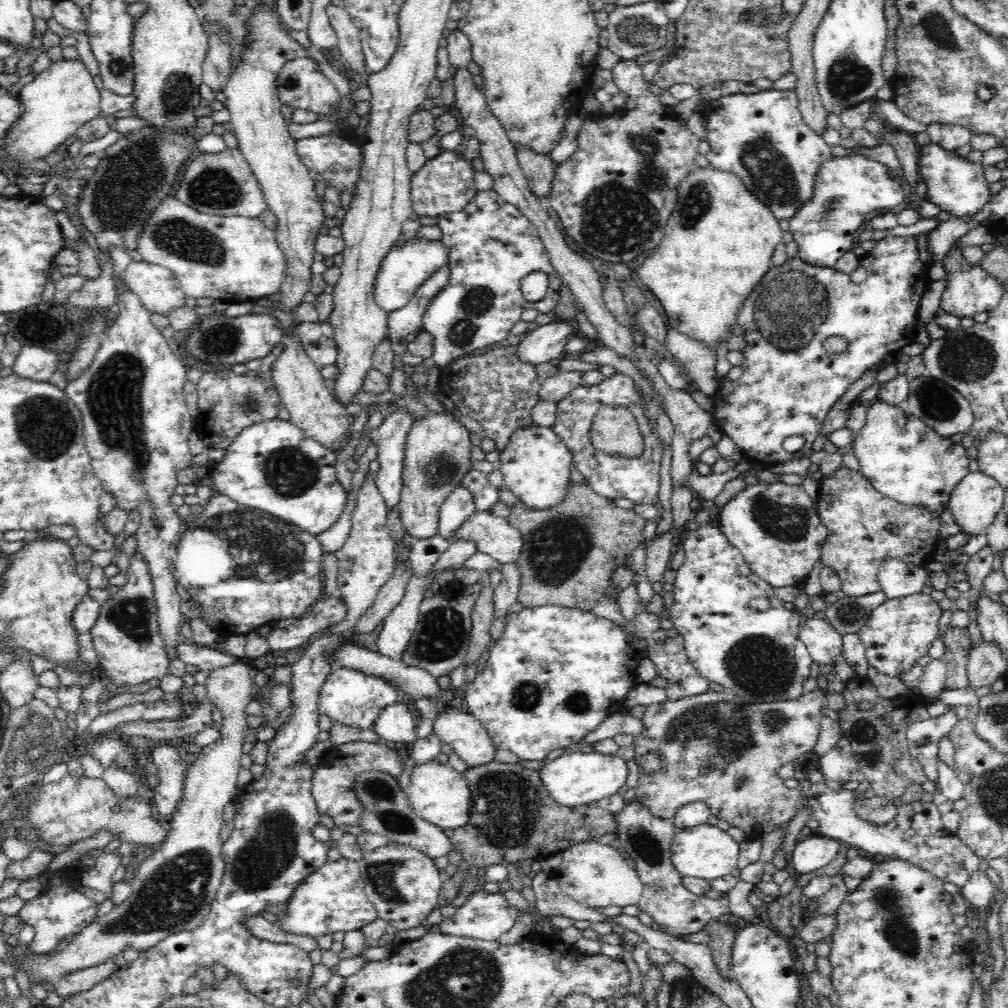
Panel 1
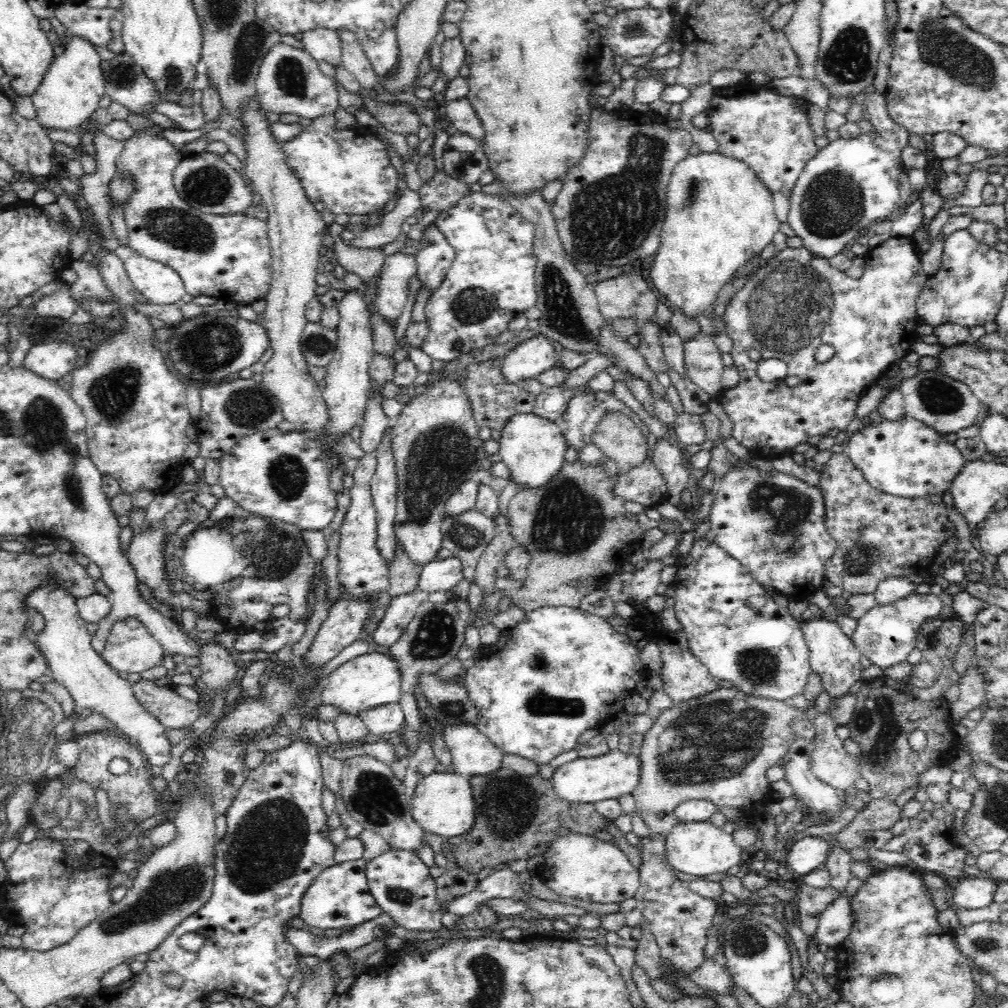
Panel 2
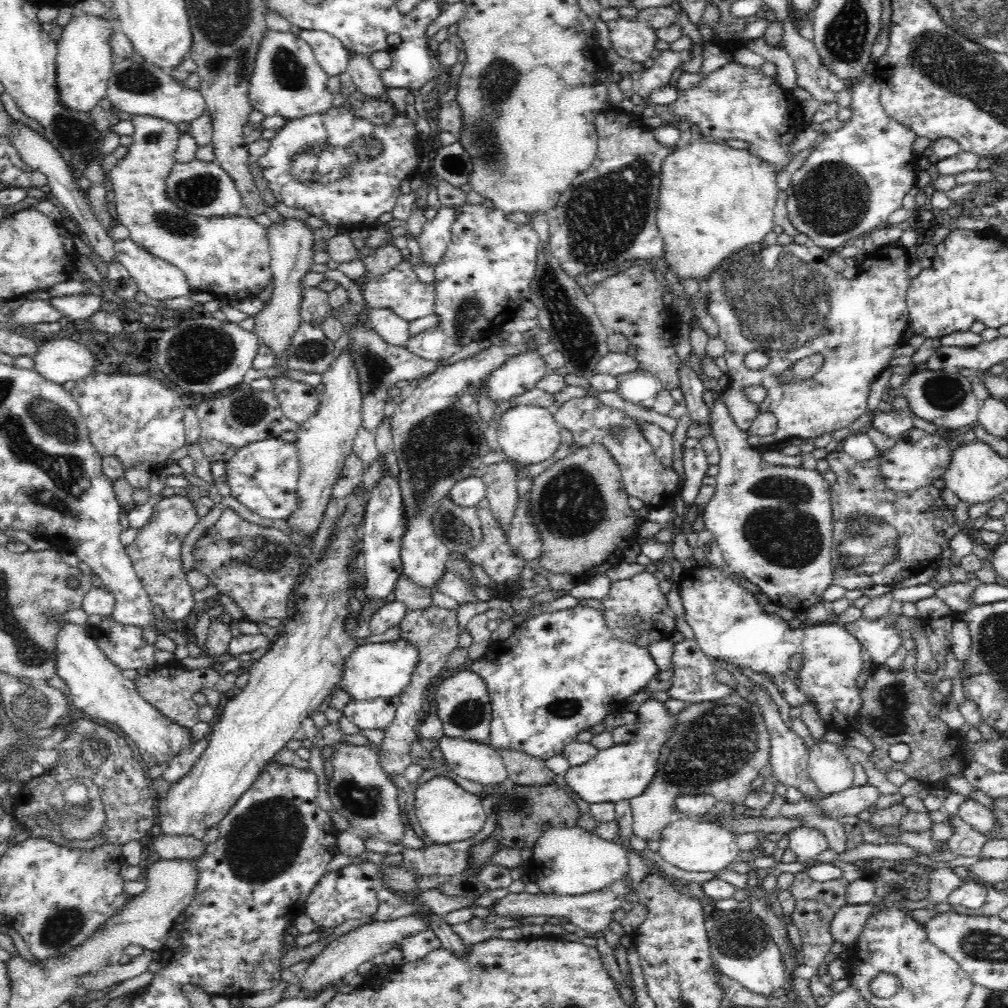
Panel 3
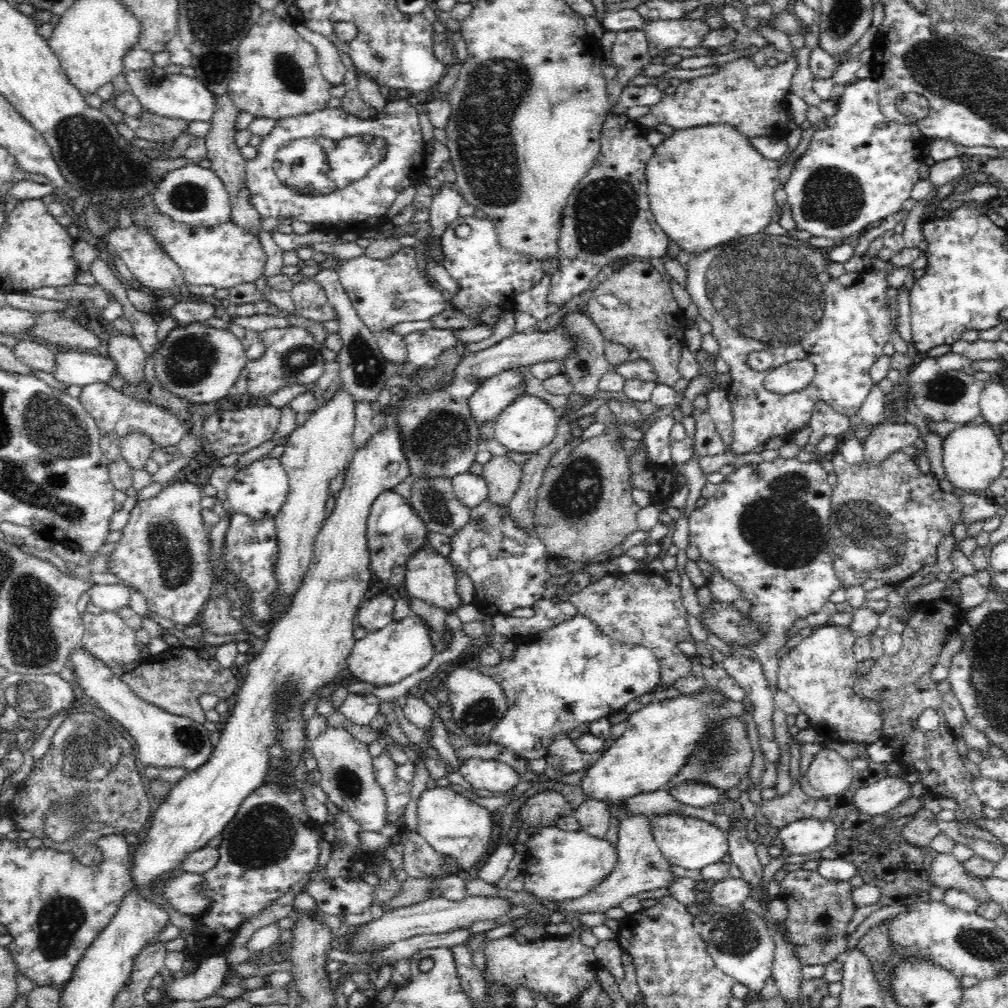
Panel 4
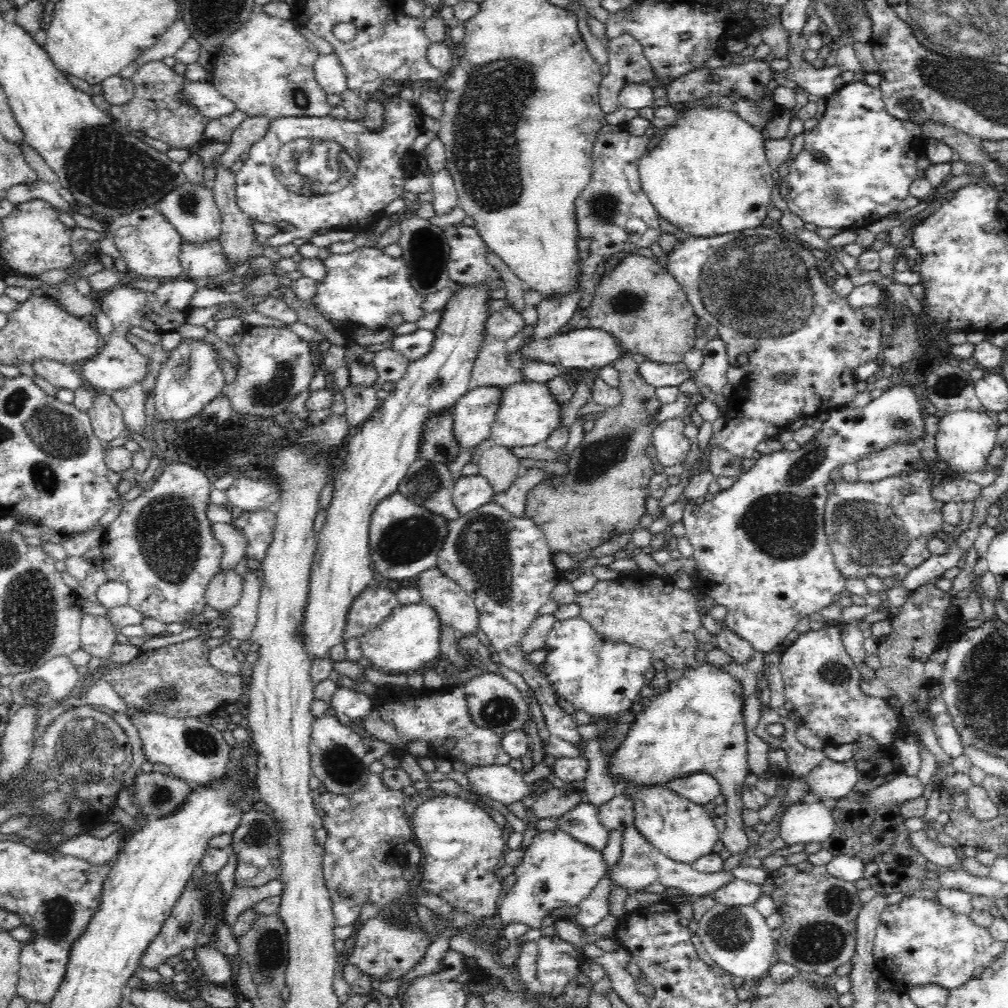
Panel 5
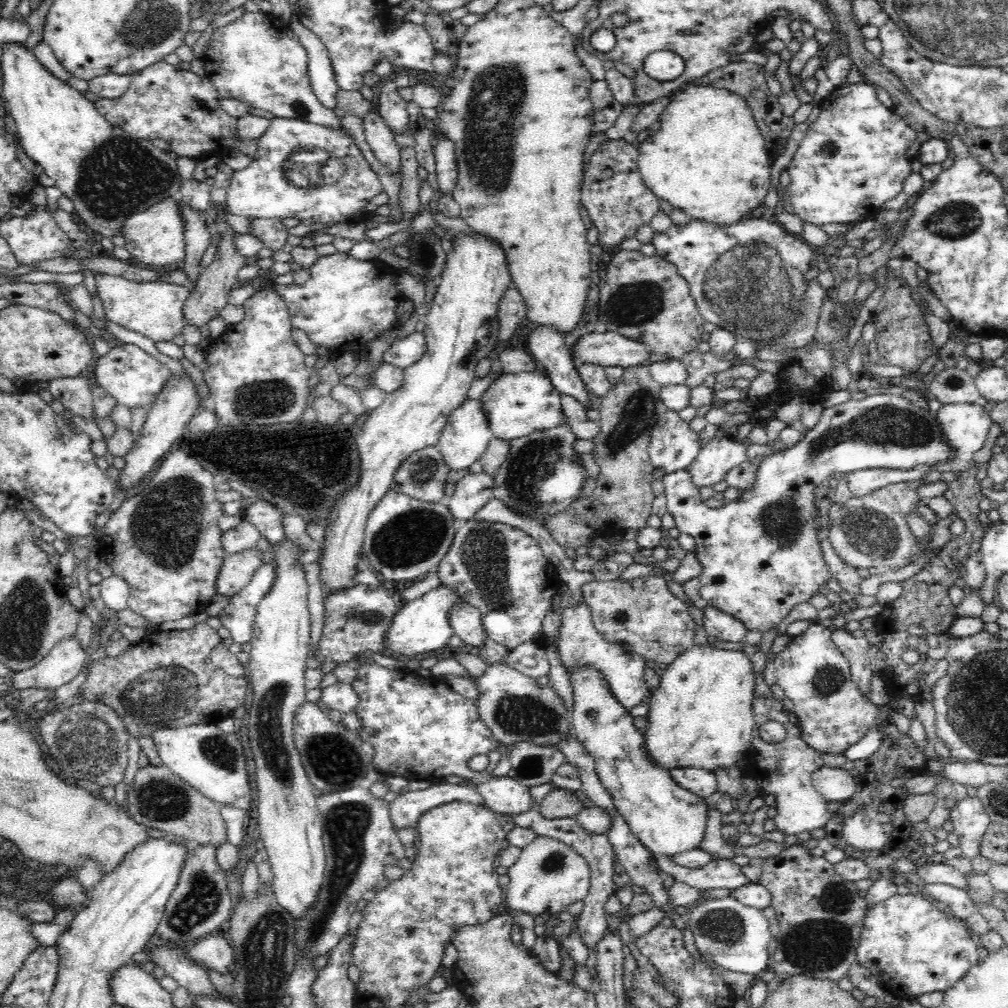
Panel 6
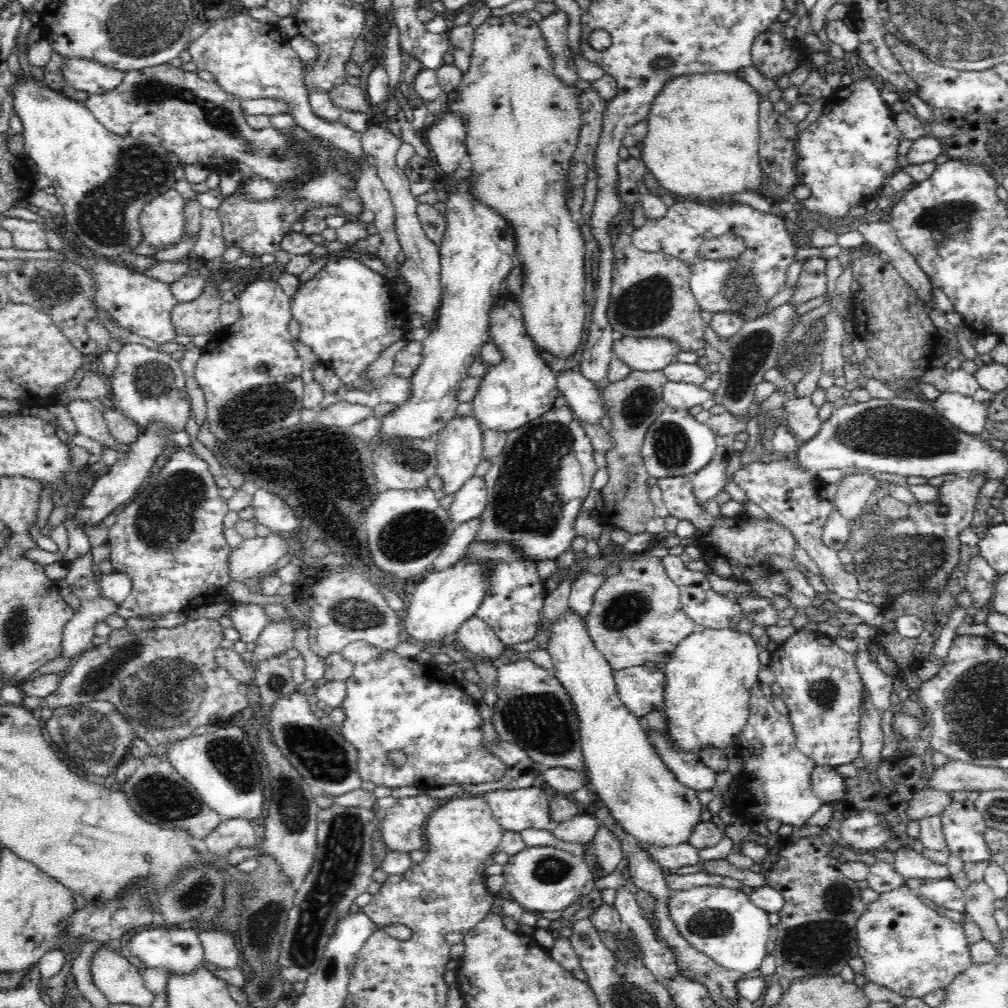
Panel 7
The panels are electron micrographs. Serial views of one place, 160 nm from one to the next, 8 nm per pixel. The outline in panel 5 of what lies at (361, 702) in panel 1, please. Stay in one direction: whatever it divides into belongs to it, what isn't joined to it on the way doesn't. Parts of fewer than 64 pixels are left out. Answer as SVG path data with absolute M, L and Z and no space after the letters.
M421 601L408 606L399 604L380 625L359 638L359 648L363 654L361 663L391 674L423 671L426 662L440 657L442 653L441 636L444 628L437 611L428 602Z

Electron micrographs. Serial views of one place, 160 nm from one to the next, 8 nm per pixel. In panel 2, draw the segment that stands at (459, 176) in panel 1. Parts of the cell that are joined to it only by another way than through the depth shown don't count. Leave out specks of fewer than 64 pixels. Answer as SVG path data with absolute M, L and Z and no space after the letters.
M440 170L430 180L423 182L417 193L421 196L423 210L443 211L456 206L463 196L469 195L470 185Z

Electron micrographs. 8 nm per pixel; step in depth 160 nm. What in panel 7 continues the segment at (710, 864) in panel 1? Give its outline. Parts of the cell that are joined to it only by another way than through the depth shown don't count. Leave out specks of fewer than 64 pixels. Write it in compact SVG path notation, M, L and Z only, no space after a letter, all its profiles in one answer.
M566 606L547 630L546 647L554 660L552 673L565 687L577 711L582 754L595 792L621 828L641 844L689 843L705 807L696 797L696 791L684 786L666 768L643 732L642 718L635 717L621 701L615 685L615 670L594 645L586 621Z

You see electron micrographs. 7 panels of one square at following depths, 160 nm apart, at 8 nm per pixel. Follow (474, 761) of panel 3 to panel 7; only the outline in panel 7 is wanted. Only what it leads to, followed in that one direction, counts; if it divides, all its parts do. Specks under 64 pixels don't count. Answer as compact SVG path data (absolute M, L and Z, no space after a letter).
M526 787L524 789L500 789L485 792L480 795L489 804L494 820L504 831L522 832L533 828L538 830L551 830L555 823L550 818L550 795L540 787Z

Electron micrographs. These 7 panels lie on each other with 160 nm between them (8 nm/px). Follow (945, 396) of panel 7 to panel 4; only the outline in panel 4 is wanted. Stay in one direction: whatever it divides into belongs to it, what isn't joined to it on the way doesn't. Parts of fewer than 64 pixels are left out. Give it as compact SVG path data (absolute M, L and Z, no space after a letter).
M972 424L956 428L944 440L944 470L945 477L952 483L955 490L983 494L990 484L1002 474L1002 460L1005 452L1000 447L1000 434L996 434L990 424Z

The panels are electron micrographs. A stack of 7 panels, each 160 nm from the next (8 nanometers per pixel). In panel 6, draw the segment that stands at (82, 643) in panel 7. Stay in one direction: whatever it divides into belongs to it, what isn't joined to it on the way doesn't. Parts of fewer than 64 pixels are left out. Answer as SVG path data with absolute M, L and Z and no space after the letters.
M76 635L64 638L36 666L14 671L11 689L17 693L26 688L60 688L78 676L88 656Z

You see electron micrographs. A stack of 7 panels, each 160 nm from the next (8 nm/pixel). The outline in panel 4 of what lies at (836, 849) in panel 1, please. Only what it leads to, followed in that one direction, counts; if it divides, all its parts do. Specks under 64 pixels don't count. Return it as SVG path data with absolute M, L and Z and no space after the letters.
M804 818L780 828L778 838L790 855L819 854L835 840L836 824L832 820Z

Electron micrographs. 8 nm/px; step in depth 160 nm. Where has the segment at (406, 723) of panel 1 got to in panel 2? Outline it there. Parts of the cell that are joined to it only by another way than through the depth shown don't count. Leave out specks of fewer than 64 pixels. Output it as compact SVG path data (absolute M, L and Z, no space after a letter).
M398 702L362 710L358 716L364 721L370 737L384 734L394 737L405 720L404 711Z

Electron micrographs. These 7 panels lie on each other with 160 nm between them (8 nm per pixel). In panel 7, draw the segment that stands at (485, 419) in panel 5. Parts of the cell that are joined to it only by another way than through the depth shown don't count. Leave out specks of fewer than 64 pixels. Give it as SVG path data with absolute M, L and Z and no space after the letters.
M473 416L455 417L436 437L434 440L437 444L438 459L436 475L440 476L444 482L440 495L454 496L466 484L466 481L475 475L476 467L483 463L483 431Z

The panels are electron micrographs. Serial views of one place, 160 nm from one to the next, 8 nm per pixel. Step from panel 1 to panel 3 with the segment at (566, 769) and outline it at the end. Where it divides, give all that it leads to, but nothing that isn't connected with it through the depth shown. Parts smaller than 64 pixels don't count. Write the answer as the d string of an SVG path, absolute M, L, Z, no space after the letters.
M655 698L646 700L638 707L634 723L638 734L632 742L614 743L611 747L599 751L586 764L571 766L564 775L567 788L590 804L630 800L644 793L652 784L661 746L672 736L677 722L675 716L665 709L664 703Z

